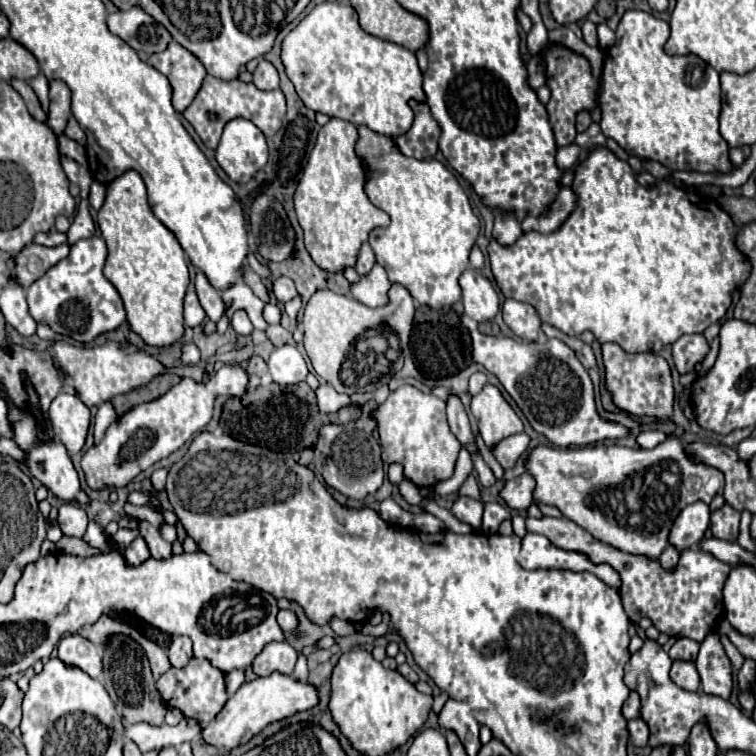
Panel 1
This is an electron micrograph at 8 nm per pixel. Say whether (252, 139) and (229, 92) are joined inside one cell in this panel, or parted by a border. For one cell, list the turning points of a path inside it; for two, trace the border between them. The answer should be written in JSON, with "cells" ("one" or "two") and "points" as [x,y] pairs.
{"cells":"two","points":[[215,150],[217,150],[225,125],[231,119],[239,117],[255,123],[267,139]]}

